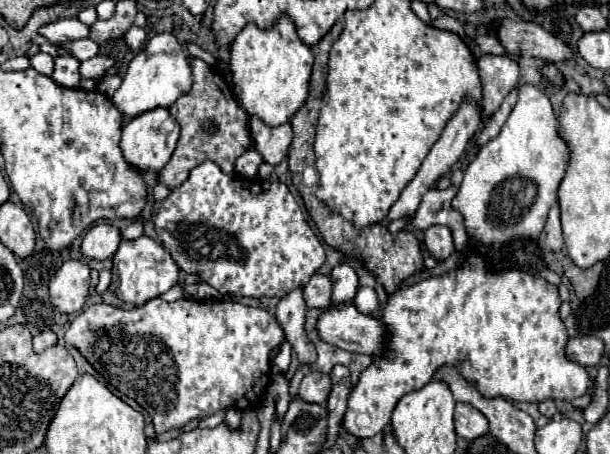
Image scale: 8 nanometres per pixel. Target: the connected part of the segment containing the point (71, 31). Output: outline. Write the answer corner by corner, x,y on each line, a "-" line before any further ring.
61,18
49,24
43,24
39,30
39,36
47,38
53,44
65,44
71,40
81,40
89,36
89,28
79,22
77,18

